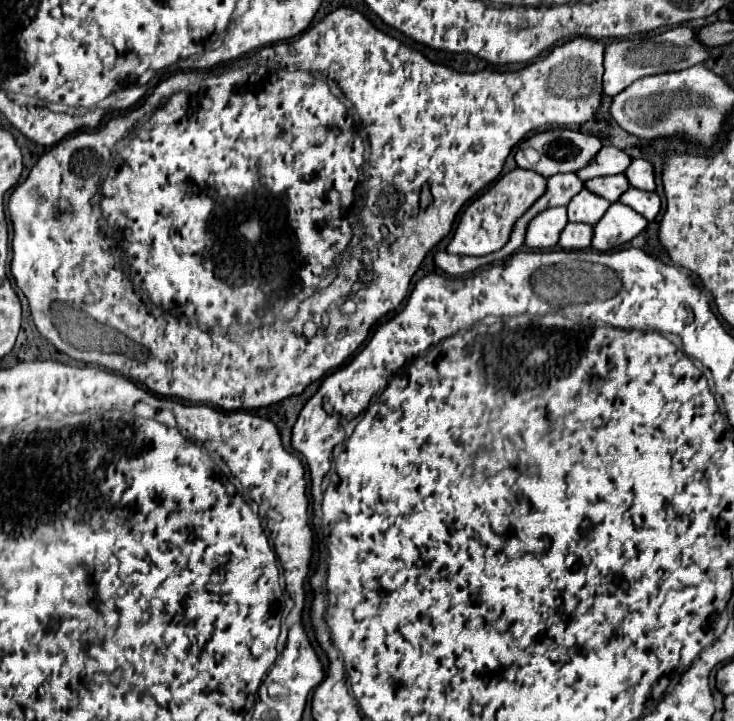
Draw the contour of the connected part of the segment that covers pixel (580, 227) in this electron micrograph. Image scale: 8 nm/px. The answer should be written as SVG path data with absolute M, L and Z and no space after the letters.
M569 222L561 232L559 246L565 250L585 250L591 246L591 238L593 238L593 226Z

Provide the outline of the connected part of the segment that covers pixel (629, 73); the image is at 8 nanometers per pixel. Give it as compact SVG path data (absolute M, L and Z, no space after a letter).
M687 26L671 28L659 36L637 36L637 38L611 42L605 50L603 92L607 96L617 96L619 92L623 92L627 86L631 86L635 80L643 76L685 70L685 68L705 62L707 58L709 58L709 50L699 42L697 30L687 28Z

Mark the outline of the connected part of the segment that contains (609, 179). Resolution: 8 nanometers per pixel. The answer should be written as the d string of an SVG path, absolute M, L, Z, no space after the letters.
M625 174L619 176L605 176L605 178L593 178L589 182L585 182L585 188L589 188L593 194L609 200L609 202L617 202L619 196L623 192L627 192L629 188L629 180Z

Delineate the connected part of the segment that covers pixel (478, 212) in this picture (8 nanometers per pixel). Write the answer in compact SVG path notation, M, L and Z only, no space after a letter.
M515 168L507 172L493 188L483 192L465 208L455 228L455 234L447 246L447 252L459 256L485 256L497 252L499 248L503 248L503 244L507 244L517 218L521 218L525 210L543 196L545 190L547 190L547 180L533 170Z

